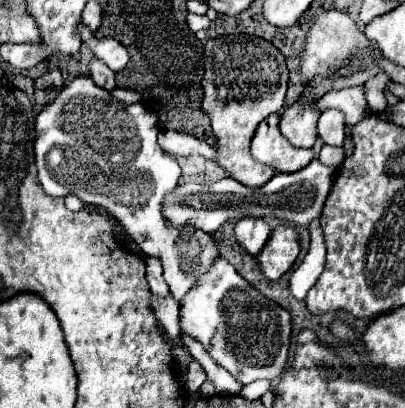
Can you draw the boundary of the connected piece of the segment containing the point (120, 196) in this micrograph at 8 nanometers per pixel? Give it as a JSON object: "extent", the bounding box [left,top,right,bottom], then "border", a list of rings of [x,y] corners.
{"extent":[35,77,219,301],"border":[[[75,77],[63,87],[55,101],[45,105],[35,119],[35,165],[37,177],[43,189],[53,197],[77,195],[85,205],[91,205],[111,215],[123,231],[139,245],[145,255],[155,255],[163,261],[163,277],[171,289],[171,295],[179,301],[187,289],[211,267],[211,261],[219,257],[219,243],[203,231],[195,229],[171,229],[163,221],[159,209],[163,197],[179,183],[179,163],[173,155],[167,155],[157,145],[157,115],[151,113],[143,103],[127,105],[115,99],[109,91],[97,87],[91,77]]]}

